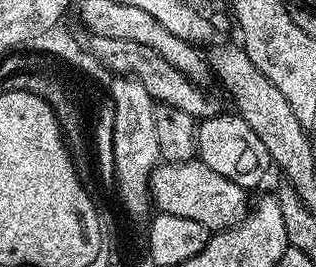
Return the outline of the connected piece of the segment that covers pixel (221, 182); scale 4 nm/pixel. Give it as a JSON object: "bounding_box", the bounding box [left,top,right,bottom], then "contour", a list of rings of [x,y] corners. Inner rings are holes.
{"bounding_box":[151,157,249,233],"contour":[[[197,157],[185,163],[160,162],[151,175],[151,202],[156,212],[173,214],[175,217],[185,217],[200,222],[211,233],[226,231],[228,227],[236,227],[238,223],[246,219],[249,210],[247,195],[249,195],[248,188],[221,177],[221,173],[209,169],[209,165],[205,165]]]}

